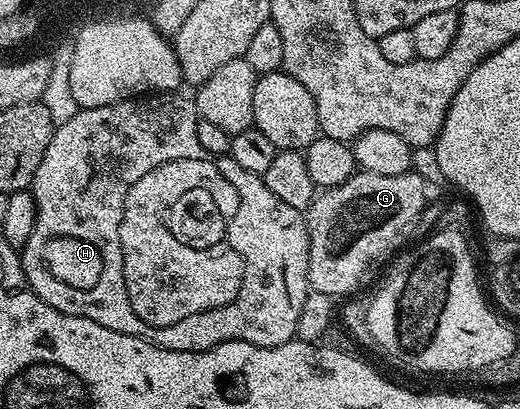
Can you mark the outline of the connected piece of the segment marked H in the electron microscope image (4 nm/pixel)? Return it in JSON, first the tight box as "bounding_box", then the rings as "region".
{"bounding_box":[21,92,311,352],"region":[[[163,92],[158,96],[140,96],[92,110],[79,108],[71,119],[56,125],[49,140],[49,148],[45,148],[45,156],[41,156],[37,176],[33,176],[29,187],[37,204],[37,220],[29,240],[21,247],[27,283],[35,295],[57,312],[93,320],[93,324],[101,324],[101,328],[113,328],[113,332],[138,338],[147,338],[149,335],[150,341],[166,350],[194,352],[226,342],[248,342],[254,346],[276,346],[290,342],[295,338],[297,320],[301,317],[301,308],[311,290],[307,220],[297,208],[289,208],[289,204],[277,200],[277,196],[265,188],[260,175],[245,172],[245,168],[241,168],[241,164],[237,164],[237,160],[230,156],[216,157],[214,163],[239,197],[238,211],[230,215],[231,223],[225,234],[227,243],[243,258],[243,283],[239,295],[221,308],[197,312],[193,316],[185,316],[185,320],[177,320],[177,324],[155,329],[142,322],[129,304],[119,235],[129,188],[133,188],[133,184],[137,184],[145,172],[153,172],[153,168],[161,164],[204,157],[197,140],[199,111],[190,97],[179,96],[175,92]]]}

